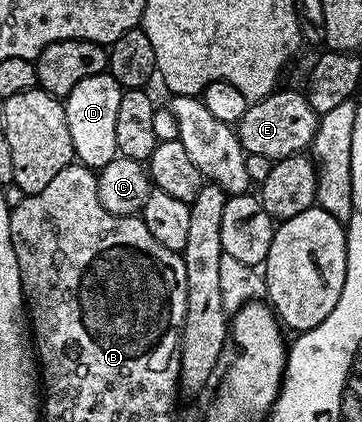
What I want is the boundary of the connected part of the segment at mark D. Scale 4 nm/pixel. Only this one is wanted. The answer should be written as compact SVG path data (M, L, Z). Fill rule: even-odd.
M105 71L92 74L92 78L84 78L84 82L78 83L72 89L72 94L64 97L68 134L72 134L72 146L77 163L97 170L108 166L108 162L112 162L118 155L116 113L120 111L120 98L123 91L116 78L112 78L109 71Z

